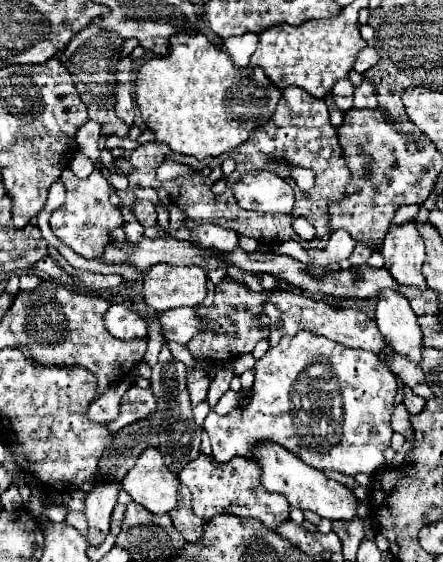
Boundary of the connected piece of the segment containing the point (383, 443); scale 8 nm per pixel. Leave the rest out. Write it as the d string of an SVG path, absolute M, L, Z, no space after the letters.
M299 332L295 336L283 336L277 346L271 346L263 358L255 362L255 384L249 394L249 402L233 408L229 414L219 416L213 410L205 418L203 428L207 430L213 446L213 458L227 462L237 456L253 456L257 444L265 440L281 444L305 464L319 470L333 470L347 476L369 474L375 476L385 466L385 448L391 444L391 412L397 394L395 376L389 372L385 362L369 350L345 348L323 336L311 332Z

